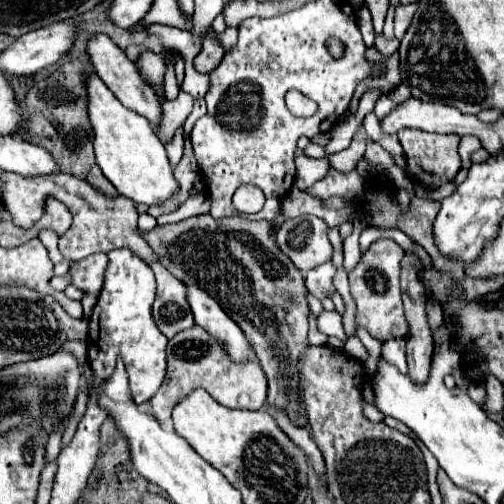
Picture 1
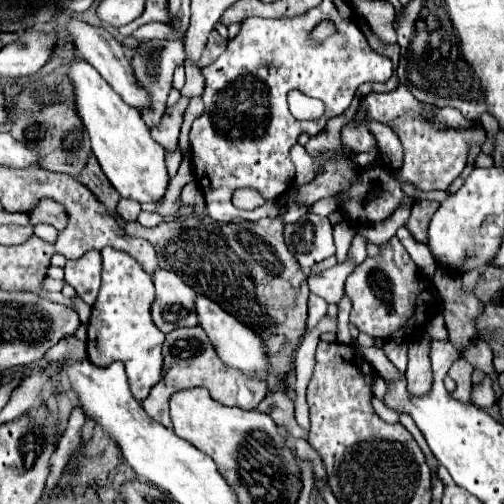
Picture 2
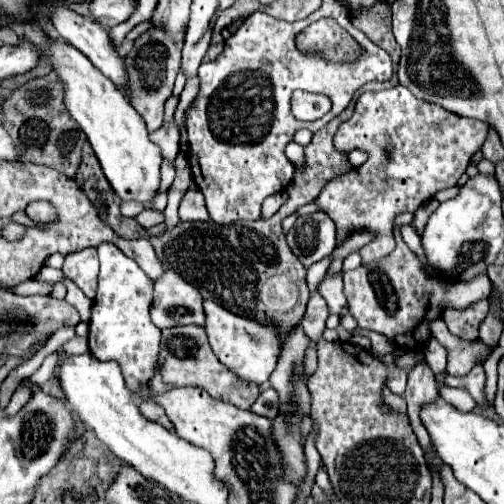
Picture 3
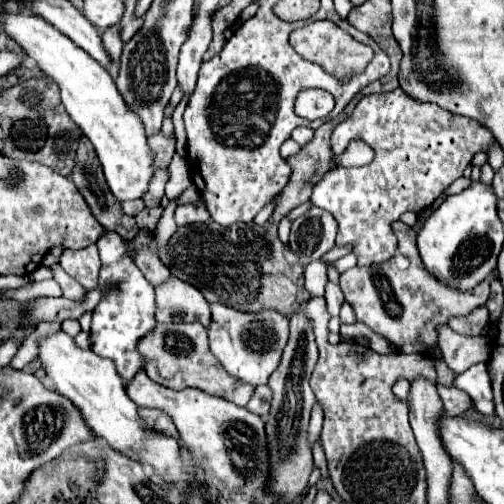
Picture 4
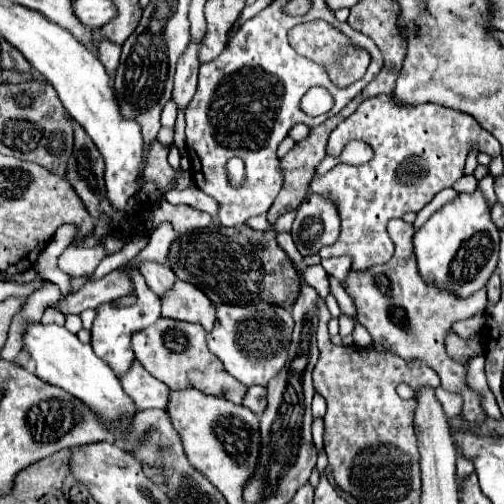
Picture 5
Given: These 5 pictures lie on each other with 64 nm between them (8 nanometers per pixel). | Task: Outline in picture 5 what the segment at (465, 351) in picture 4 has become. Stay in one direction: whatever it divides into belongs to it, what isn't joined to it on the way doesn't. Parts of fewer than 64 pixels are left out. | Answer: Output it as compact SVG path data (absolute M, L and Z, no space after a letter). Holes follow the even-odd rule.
M454 332L446 334L446 352L452 360L468 364L470 356L478 356L484 354L484 338L482 336L474 336L474 338L460 338Z

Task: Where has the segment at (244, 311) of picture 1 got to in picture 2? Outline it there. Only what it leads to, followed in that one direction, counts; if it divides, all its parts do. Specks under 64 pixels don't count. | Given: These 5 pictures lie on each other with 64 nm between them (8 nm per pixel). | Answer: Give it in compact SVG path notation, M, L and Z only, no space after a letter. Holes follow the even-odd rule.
M282 214L276 220L236 220L228 224L216 224L210 216L178 218L174 222L160 222L156 228L144 228L138 222L124 224L128 236L150 240L158 254L160 268L174 270L190 288L220 304L264 340L270 368L266 382L270 392L284 388L308 318L306 274L288 252L282 228ZM232 252L236 258L232 258Z

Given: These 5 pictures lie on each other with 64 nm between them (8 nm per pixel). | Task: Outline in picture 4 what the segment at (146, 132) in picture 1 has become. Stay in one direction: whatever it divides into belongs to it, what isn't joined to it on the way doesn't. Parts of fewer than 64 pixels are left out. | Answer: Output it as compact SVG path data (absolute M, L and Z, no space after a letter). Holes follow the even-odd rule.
M6 12L2 16L2 26L6 34L12 36L22 50L60 86L62 104L70 118L94 144L106 182L116 200L124 202L142 198L154 176L154 156L148 148L142 120L126 106L112 76L92 56L88 56L82 48L76 48L68 36L62 36L62 32L40 16Z

